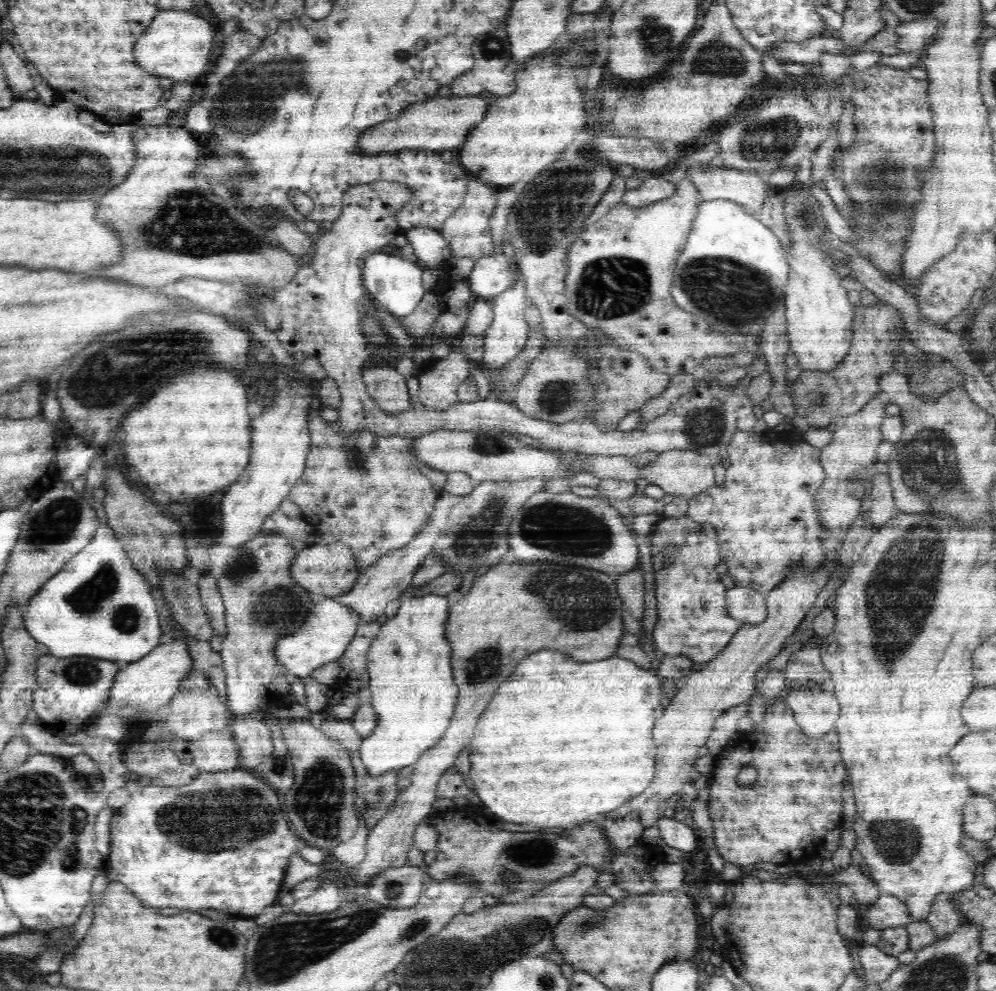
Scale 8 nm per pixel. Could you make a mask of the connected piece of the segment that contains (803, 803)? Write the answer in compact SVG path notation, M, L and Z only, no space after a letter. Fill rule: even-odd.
M783 697L781 699L767 704L763 721L755 723L753 729L750 732L742 734L742 740L736 743L734 748L726 746L720 754L713 758L713 783L711 784L711 794L709 796L708 808L710 820L712 820L713 826L713 842L718 849L718 854L722 856L725 862L730 864L741 865L742 867L754 864L754 862L772 862L772 864L784 865L786 860L802 860L804 854L808 854L810 850L814 850L816 846L820 846L824 842L824 836L834 830L836 826L840 826L842 822L842 780L848 776L846 774L846 768L842 764L842 758L840 758L840 748L838 748L838 736L836 732L828 732L824 738L808 738L806 734L800 732L800 728L796 726L796 721L793 717L792 710L789 709L789 705L785 703ZM746 764L752 764L756 770L758 770L758 780L750 786L742 786L738 784L736 776L738 772L746 766Z

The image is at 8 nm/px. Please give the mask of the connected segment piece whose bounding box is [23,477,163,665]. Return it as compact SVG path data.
M76 478L69 482L75 492L84 494L86 502L96 511L99 530L94 534L88 546L84 546L76 556L68 560L66 566L55 574L34 595L24 607L23 625L25 629L49 649L49 652L58 658L76 655L86 655L104 660L120 662L123 665L136 662L150 653L158 645L159 638L163 636L160 627L160 616L155 610L154 596L151 588L146 586L145 578L133 567L131 558L124 550L114 532L108 527L106 506L95 499L93 493L86 493L84 485L86 478Z

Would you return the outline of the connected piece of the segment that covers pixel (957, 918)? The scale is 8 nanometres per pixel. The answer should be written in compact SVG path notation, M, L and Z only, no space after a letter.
M938 894L926 921L932 927L936 939L946 939L960 924L964 916L956 908L956 901L949 894Z

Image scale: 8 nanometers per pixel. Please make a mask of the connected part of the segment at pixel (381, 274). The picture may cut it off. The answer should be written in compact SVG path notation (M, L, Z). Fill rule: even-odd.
M380 251L368 254L365 260L364 268L359 270L359 274L363 279L366 293L374 299L376 304L394 316L412 314L425 295L421 279L423 271L420 270L420 267L404 256L391 256L390 254L382 254Z

